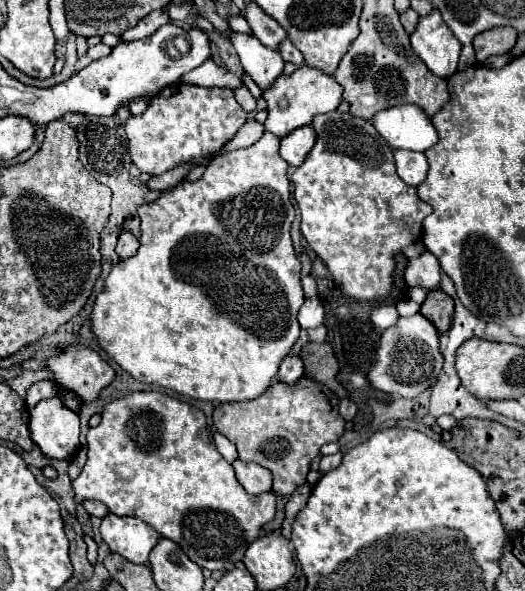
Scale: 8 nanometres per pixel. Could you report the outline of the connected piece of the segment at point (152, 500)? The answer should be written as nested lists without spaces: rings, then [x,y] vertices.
[[[159,391],[129,393],[103,407],[101,423],[87,431],[87,463],[73,481],[75,501],[97,499],[115,515],[131,515],[149,523],[163,537],[181,545],[181,549],[203,569],[231,569],[243,559],[245,549],[261,535],[265,523],[275,515],[277,495],[263,493],[253,497],[239,485],[233,467],[221,457],[213,443],[205,415]]]

